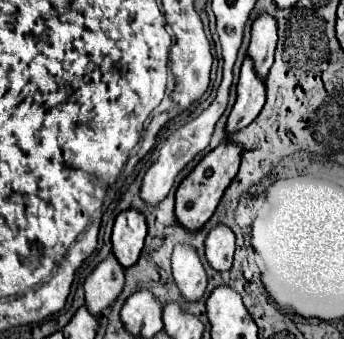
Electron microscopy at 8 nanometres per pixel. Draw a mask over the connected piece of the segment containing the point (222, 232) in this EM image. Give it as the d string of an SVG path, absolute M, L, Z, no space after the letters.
M217 224L215 228L211 228L205 240L205 256L209 264L215 270L225 272L233 264L233 252L235 252L235 234L229 230L229 226Z

